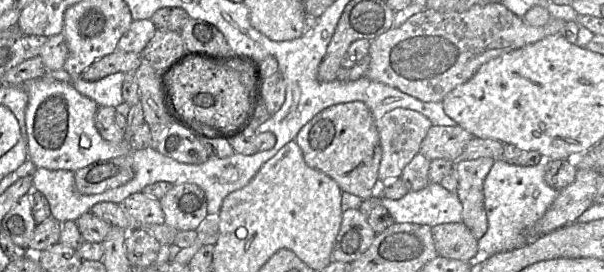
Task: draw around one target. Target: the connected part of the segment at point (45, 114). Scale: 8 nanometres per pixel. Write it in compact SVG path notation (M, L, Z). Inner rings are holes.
M44 74L39 78L25 82L24 84L21 85L21 87L26 91L28 95L28 103L27 103L26 113L25 113L25 125L26 125L27 136L28 136L28 157L29 157L29 160L33 162L36 168L46 168L49 170L69 170L69 171L75 172L76 170L87 167L94 162L97 162L100 160L108 160L110 158L128 156L132 151L138 151L138 150L132 150L131 146L129 145L129 142L127 142L126 140L124 140L121 143L111 143L104 140L101 137L101 135L99 134L95 126L95 114L99 106L92 99L81 95L74 88L72 83L58 81Z

